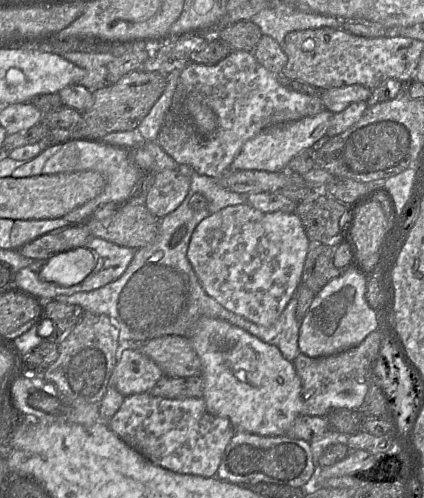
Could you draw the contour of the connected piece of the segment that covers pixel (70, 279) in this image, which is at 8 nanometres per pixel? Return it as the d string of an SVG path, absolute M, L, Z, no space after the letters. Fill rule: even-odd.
M85 247L58 253L45 260L38 276L45 282L60 286L80 283L96 265L95 255Z

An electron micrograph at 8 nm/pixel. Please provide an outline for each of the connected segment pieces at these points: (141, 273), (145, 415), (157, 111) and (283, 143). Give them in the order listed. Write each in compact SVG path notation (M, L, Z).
M180 165L178 170L191 179L186 198L176 210L160 219L156 238L151 244L135 250L123 275L101 288L61 295L55 301L75 304L85 313L107 315L119 329L122 348L162 336L189 337L196 322L209 317L226 321L276 346L286 360L293 362L300 353L298 337L301 320L296 318L297 290L273 325L260 326L225 309L209 296L187 258L190 239L198 224L223 208L246 204L248 195L232 192L219 184L219 178L200 175L187 165Z
M149 392L124 397L108 425L152 463L175 473L202 477L216 477L224 451L235 434L230 420L208 412L203 398L168 399Z
M173 70L167 74L165 90L146 117L138 125L137 129L143 136L144 142L154 142L157 140L165 116L170 108L173 94L178 85L180 73L181 71L179 70Z
M327 109L302 119L273 125L265 128L255 137L243 145L240 153L231 163L230 171L257 170L266 172L280 172L287 164L302 151L312 148L314 144L326 135L333 113Z

